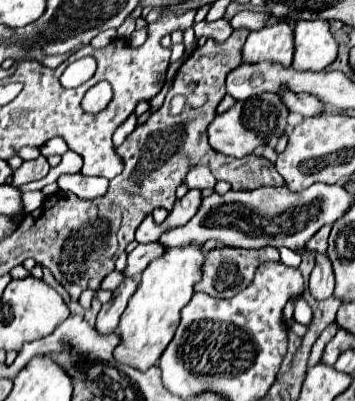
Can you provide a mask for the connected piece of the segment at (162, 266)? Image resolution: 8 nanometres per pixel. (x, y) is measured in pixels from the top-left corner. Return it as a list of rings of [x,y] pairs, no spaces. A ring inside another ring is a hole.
[[[189,244],[183,248],[169,248],[163,258],[157,258],[147,266],[119,320],[119,346],[115,348],[115,358],[121,364],[133,366],[141,372],[157,364],[175,334],[179,310],[191,300],[193,284],[199,278],[199,264],[203,264],[203,252],[199,252],[197,244]]]

